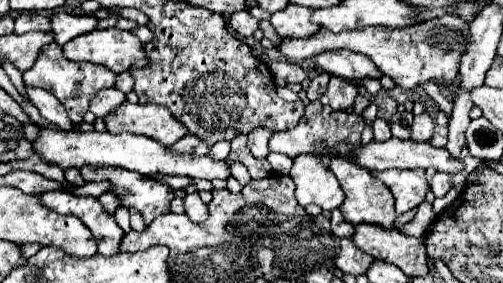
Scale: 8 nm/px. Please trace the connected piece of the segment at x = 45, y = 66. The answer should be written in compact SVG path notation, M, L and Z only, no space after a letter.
M58 43L46 45L46 49L42 49L42 53L38 55L32 69L28 69L24 73L24 85L34 85L34 87L42 87L42 89L50 91L66 107L72 123L82 123L92 97L104 87L114 87L114 83L116 83L116 73L110 73L110 69L106 69L102 65L68 61Z

